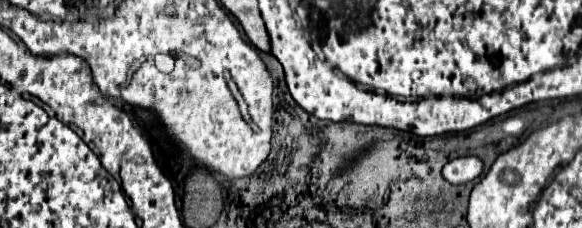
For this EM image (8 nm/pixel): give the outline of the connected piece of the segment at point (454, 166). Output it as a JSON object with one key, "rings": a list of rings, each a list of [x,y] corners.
{"rings":[[[476,156],[456,158],[442,168],[442,176],[450,184],[464,184],[478,178],[480,174],[482,174],[482,160]]]}

